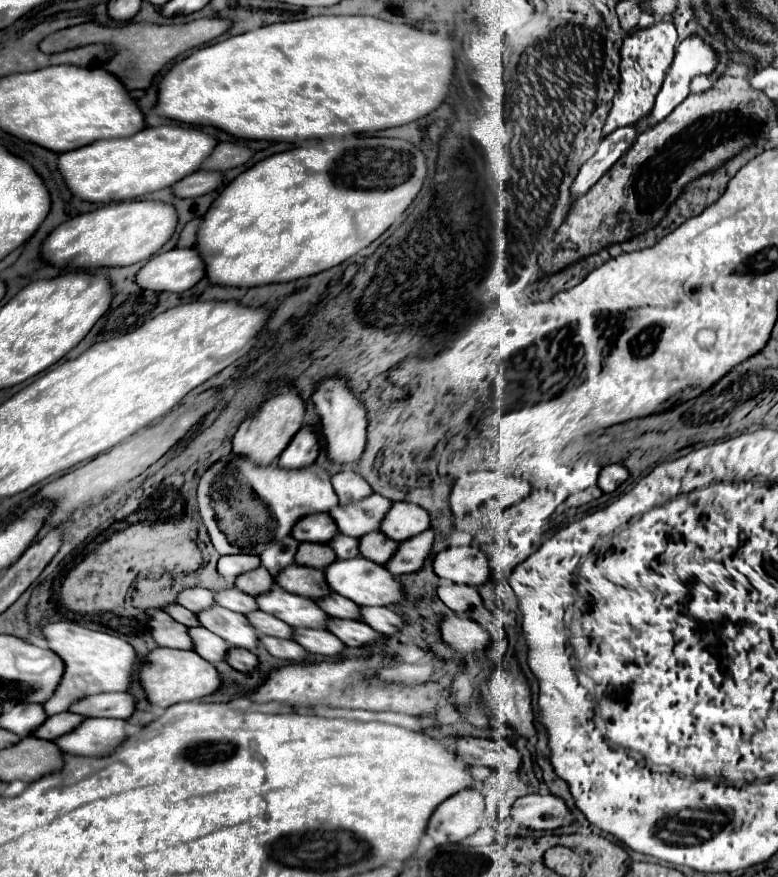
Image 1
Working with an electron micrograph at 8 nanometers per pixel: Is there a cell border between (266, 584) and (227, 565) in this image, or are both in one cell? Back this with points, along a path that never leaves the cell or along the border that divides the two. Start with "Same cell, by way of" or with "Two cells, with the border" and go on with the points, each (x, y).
Two cells, with the border (234, 585), (235, 581), (238, 579), (238, 576), (241, 576), (245, 573), (250, 573), (252, 570), (257, 570), (261, 565)

